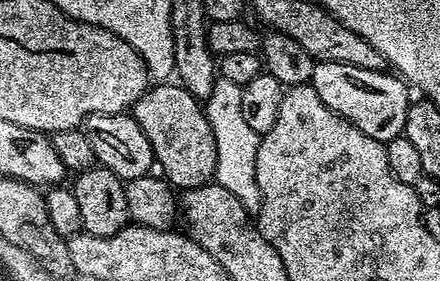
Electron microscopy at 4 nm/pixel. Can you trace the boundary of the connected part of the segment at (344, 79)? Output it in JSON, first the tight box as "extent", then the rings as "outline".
{"extent":[309,61,412,144],"outline":[[[318,61],[314,64],[309,84],[316,89],[316,93],[320,93],[320,101],[324,101],[328,109],[376,141],[386,144],[406,130],[412,91],[405,79],[389,70],[360,69],[360,65]]]}

